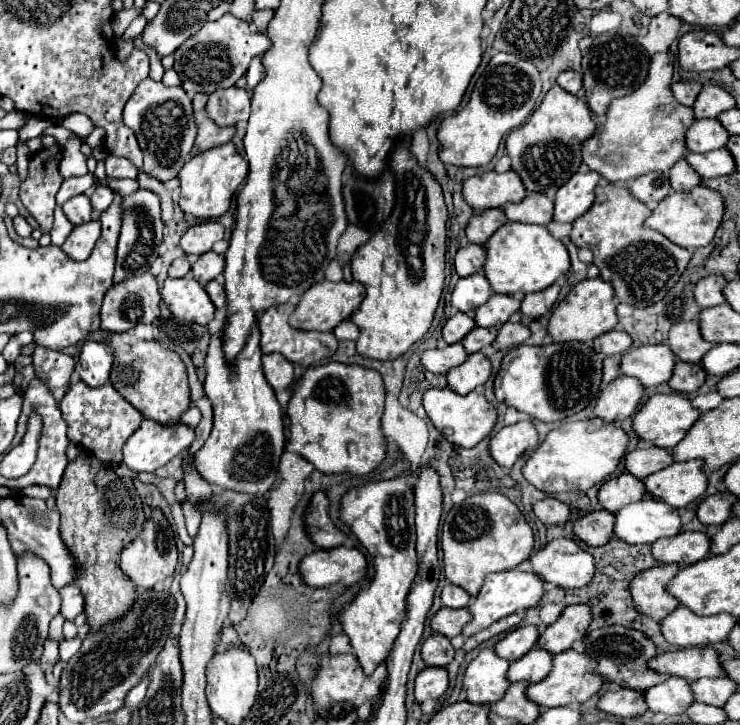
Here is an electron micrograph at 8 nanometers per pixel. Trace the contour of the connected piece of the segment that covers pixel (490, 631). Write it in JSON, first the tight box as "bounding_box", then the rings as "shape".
{"bounding_box":[463,612,523,652],"shape":[[[519,612],[519,614],[511,614],[511,616],[505,616],[505,618],[497,620],[495,624],[491,624],[489,628],[485,628],[485,630],[481,630],[481,632],[473,634],[471,638],[467,638],[467,640],[465,640],[463,650],[465,650],[465,652],[469,652],[469,650],[473,650],[475,646],[479,646],[481,642],[485,642],[487,638],[497,636],[497,634],[501,634],[501,632],[509,632],[509,630],[517,628],[517,626],[519,626],[519,622],[521,622],[521,614],[523,614],[523,612]]]}

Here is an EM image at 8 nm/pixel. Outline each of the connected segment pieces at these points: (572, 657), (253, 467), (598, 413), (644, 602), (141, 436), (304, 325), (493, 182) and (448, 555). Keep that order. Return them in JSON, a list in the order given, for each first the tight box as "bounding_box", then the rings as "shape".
[{"bounding_box":[525,650,603,708],"shape":[[[565,650],[553,656],[553,668],[551,674],[547,674],[547,678],[543,678],[541,682],[529,684],[525,690],[525,696],[535,702],[541,708],[555,708],[555,706],[569,706],[569,704],[583,704],[587,702],[593,694],[599,692],[603,678],[595,678],[595,674],[591,674],[591,658],[587,658],[585,654],[579,654],[575,650]]]},{"bounding_box":[195,328,285,494],"shape":[[[253,328],[243,352],[237,356],[233,368],[227,366],[223,356],[221,332],[211,338],[207,350],[207,378],[205,394],[213,404],[213,430],[203,448],[195,452],[197,472],[209,484],[223,490],[235,490],[245,494],[265,494],[277,480],[277,466],[285,446],[281,406],[265,380],[261,368],[259,330]]]},{"bounding_box":[593,376,643,424],"shape":[[[619,376],[611,384],[607,384],[599,394],[593,408],[593,416],[613,424],[621,422],[633,416],[633,412],[641,404],[641,398],[643,398],[643,386],[639,386],[635,378]]]},{"bounding_box":[629,564,679,622],"shape":[[[677,564],[653,566],[649,570],[639,572],[629,584],[629,592],[631,592],[635,610],[643,616],[649,616],[655,622],[663,620],[671,610],[675,610],[679,606],[679,602],[675,602],[675,598],[671,598],[671,594],[667,594],[665,584],[677,572],[679,572]]]},{"bounding_box":[123,420,193,472],"shape":[[[143,420],[123,446],[123,462],[135,472],[155,472],[183,448],[189,448],[193,438],[193,428],[181,422],[175,426],[161,426]]]},{"bounding_box":[289,280,365,332],"shape":[[[323,280],[317,286],[311,286],[301,296],[295,312],[289,318],[289,324],[297,330],[331,332],[341,320],[345,320],[353,314],[353,310],[361,304],[363,296],[365,296],[365,288],[359,282],[329,282],[329,280]]]},{"bounding_box":[463,170,525,210],"shape":[[[489,170],[463,182],[463,198],[473,210],[501,208],[507,202],[521,202],[523,196],[525,186],[513,170],[503,174]]]},{"bounding_box":[441,492,533,596],"shape":[[[499,492],[473,494],[461,506],[453,506],[445,516],[441,532],[441,548],[445,552],[445,578],[467,590],[471,596],[479,592],[483,580],[491,572],[513,570],[527,560],[533,550],[533,530],[525,522],[519,508]]]}]

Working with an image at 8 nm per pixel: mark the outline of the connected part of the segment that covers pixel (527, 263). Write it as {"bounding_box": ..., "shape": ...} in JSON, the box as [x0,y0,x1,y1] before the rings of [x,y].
{"bounding_box":[483,224,569,294],"shape":[[[503,224],[485,242],[485,252],[487,260],[483,272],[491,284],[491,290],[497,294],[539,292],[549,288],[559,276],[563,276],[569,270],[569,254],[565,246],[559,240],[555,240],[545,226],[537,224]]]}

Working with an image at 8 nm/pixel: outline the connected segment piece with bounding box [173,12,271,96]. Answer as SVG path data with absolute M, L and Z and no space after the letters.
M223 14L215 22L207 22L195 36L187 38L183 46L175 50L175 70L181 78L181 86L189 96L195 92L213 94L221 88L231 88L235 82L245 76L253 56L261 56L269 50L269 38L251 28L249 22L235 18L233 14Z

